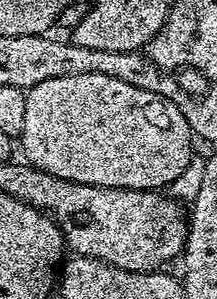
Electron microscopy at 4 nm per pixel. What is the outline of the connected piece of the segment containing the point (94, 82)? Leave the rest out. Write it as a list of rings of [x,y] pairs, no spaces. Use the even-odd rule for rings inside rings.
[[[79,74],[39,82],[39,86],[28,89],[25,101],[27,116],[19,148],[25,151],[24,159],[28,163],[55,178],[94,184],[96,188],[161,190],[164,184],[175,183],[189,168],[189,123],[172,100],[103,74]]]

